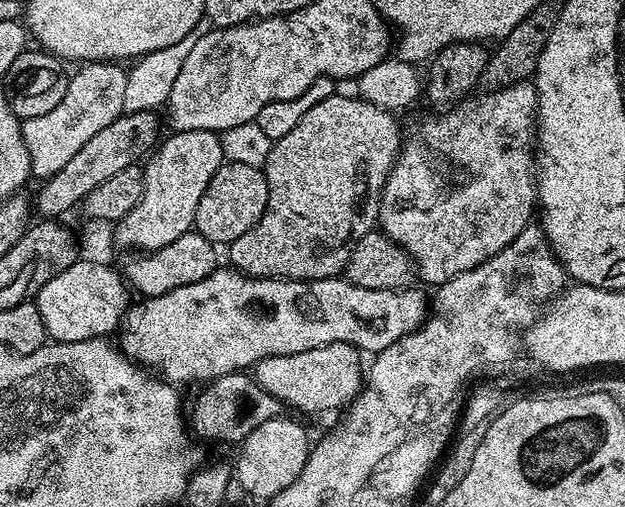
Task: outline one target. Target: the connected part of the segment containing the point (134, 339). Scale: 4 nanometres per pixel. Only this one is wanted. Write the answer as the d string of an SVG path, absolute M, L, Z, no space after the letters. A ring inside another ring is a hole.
M218 266L203 281L191 281L191 285L183 285L179 289L171 289L171 293L162 295L150 295L141 304L130 306L121 321L119 336L119 350L134 363L156 373L165 382L174 385L181 383L197 383L204 385L211 379L218 379L224 375L230 375L236 371L244 372L246 369L256 368L259 361L276 355L290 355L291 353L307 353L307 349L319 349L319 345L331 345L332 343L346 343L357 348L362 353L376 353L387 349L387 345L395 345L403 337L416 331L427 318L427 295L414 289L392 291L391 289L365 289L359 285L351 284L345 277L331 279L257 279L253 275L244 275L241 271L230 269L228 266Z

